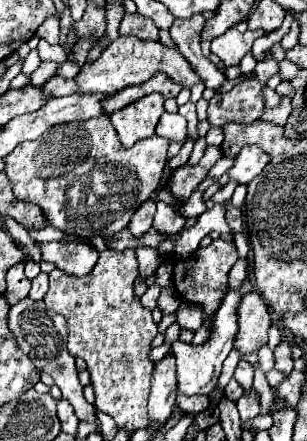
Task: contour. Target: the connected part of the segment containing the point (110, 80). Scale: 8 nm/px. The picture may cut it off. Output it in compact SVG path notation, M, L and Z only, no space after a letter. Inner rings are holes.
M119 36L111 46L101 54L99 60L93 64L85 64L81 74L75 78L81 94L107 94L113 96L127 86L137 86L147 82L155 72L163 72L171 76L173 82L181 84L183 88L191 88L197 82L203 82L191 64L181 56L177 48L167 48L161 42L143 42L135 36Z

